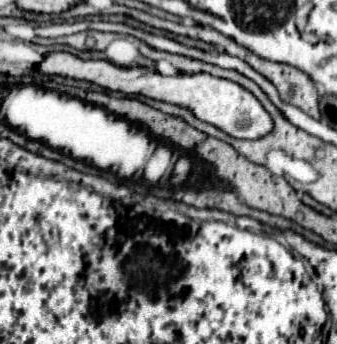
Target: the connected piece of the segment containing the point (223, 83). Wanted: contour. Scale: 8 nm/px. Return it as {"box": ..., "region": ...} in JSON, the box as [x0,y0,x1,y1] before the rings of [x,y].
{"box":[35,52,271,140],"region":[[[51,52],[47,54],[41,64],[35,66],[39,74],[47,76],[67,76],[75,80],[93,82],[105,90],[123,92],[123,94],[141,94],[153,100],[163,100],[169,104],[183,106],[191,110],[199,120],[217,126],[219,130],[227,132],[233,138],[247,138],[255,140],[271,132],[271,116],[259,104],[259,100],[239,84],[223,78],[215,78],[211,74],[177,74],[177,76],[163,76],[157,72],[147,72],[145,68],[119,68],[107,60],[81,60],[69,52]]]}

